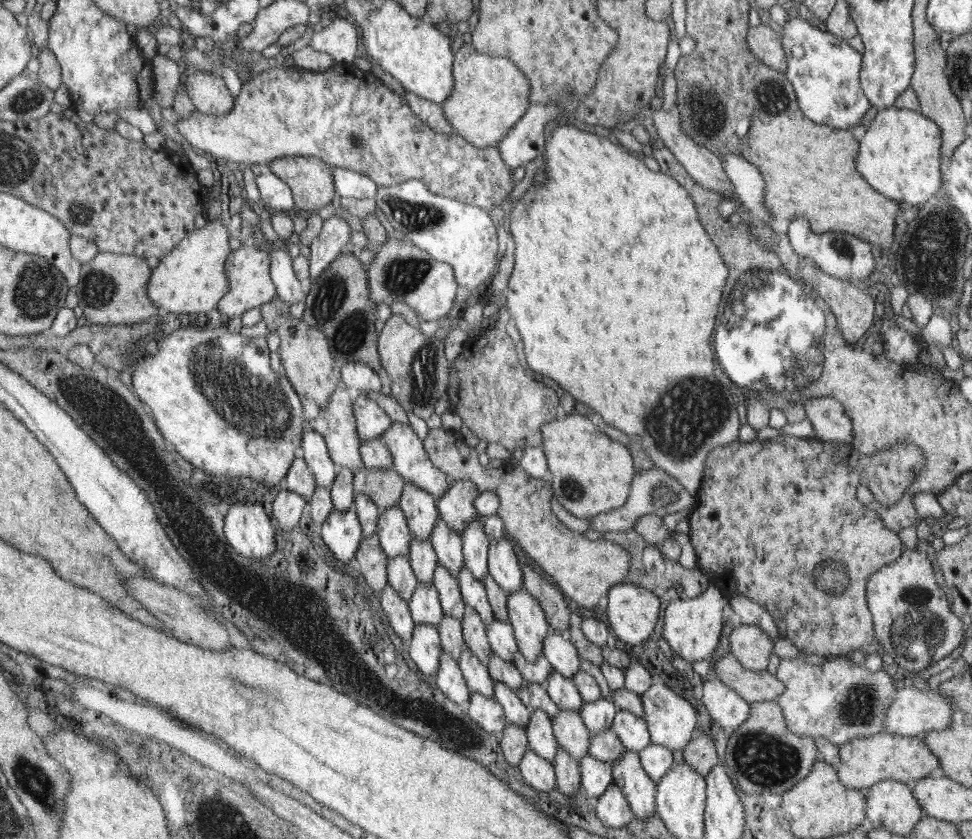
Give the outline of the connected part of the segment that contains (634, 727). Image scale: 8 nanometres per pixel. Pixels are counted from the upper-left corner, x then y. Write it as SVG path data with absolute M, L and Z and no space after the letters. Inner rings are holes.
M618 709L611 728L628 750L639 753L652 743L646 721L630 711Z

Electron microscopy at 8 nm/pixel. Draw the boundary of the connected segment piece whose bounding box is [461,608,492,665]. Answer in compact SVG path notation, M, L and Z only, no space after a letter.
M468 608L462 617L461 625L466 648L470 649L480 662L487 665L490 660L489 654L492 653L492 650L491 644L487 639L486 624L484 624L476 610Z

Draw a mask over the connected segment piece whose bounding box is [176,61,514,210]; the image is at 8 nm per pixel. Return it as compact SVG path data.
M338 61L329 70L326 70L326 72L312 72L299 67L277 67L273 65L267 72L262 72L262 74L258 74L254 78L244 82L242 90L236 98L235 107L232 108L230 114L226 116L210 116L199 111L194 111L186 119L178 118L176 127L194 148L200 148L200 150L211 154L212 160L218 165L221 165L224 161L232 160L242 165L257 164L266 168L273 160L282 156L318 157L320 160L328 161L328 164L331 164L333 167L345 168L346 170L365 174L365 176L374 180L378 187L390 187L411 179L420 180L436 195L450 197L468 204L478 204L486 210L491 210L500 205L505 198L509 198L510 191L512 191L512 187L514 186L512 183L513 170L503 160L497 145L480 148L470 144L456 131L453 131L451 135L443 135L442 133L432 131L427 125L423 124L423 121L419 117L416 117L412 113L411 106L408 104L406 98L402 98L400 94L396 94L390 88L387 88L370 71L363 72L352 63Z

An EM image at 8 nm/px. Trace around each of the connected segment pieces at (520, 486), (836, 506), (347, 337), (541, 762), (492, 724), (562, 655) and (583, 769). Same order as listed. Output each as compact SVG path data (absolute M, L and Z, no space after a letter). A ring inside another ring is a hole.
M446 428L430 429L423 440L435 465L448 473L450 480L471 480L479 492L494 491L500 497L497 515L504 522L504 533L518 543L522 552L554 578L563 595L576 604L596 609L600 598L612 587L624 583L630 569L630 554L625 547L610 540L588 540L586 536L566 528L552 512L552 484L548 477L537 479L522 467L507 460L502 467L484 467L478 461L480 448L468 448L462 434Z
M776 436L767 441L743 441L740 439L736 446L726 444L716 447L710 452L707 460L706 478L703 488L697 492L696 503L688 516L690 520L690 541L696 551L697 568L709 578L709 583L720 589L723 596L746 596L752 602L766 610L774 617L780 636L791 640L799 649L807 654L833 658L845 657L851 650L863 648L867 654L884 653L882 646L875 636L874 623L867 606L866 584L872 573L879 572L884 566L900 559L900 555L908 550L900 540L898 532L888 530L878 512L868 509L856 500L858 486L866 486L874 495L876 501L884 506L898 502L909 486L917 479L925 465L925 456L920 447L914 443L898 443L875 452L875 455L865 455L857 451L852 444L842 444L838 441L822 441L815 437L799 439L798 437ZM806 442L810 443L810 452L804 452Z
M341 253L331 262L331 266L320 273L315 283L308 288L305 298L303 320L312 328L319 329L330 342L335 359L342 365L360 361L371 365L384 380L384 393L391 392L391 380L382 366L377 349L378 334L375 328L376 309L369 293L367 268L354 253Z
M526 749L518 764L525 782L543 795L555 787L555 768L553 763L538 756L532 749Z
M470 691L467 714L477 722L484 731L502 737L502 732L508 724L501 704L494 697Z
M551 629L544 644L543 655L546 661L562 676L573 678L580 671L577 648L572 641L560 631Z
M586 753L579 762L581 786L588 796L597 798L613 782L612 765Z

